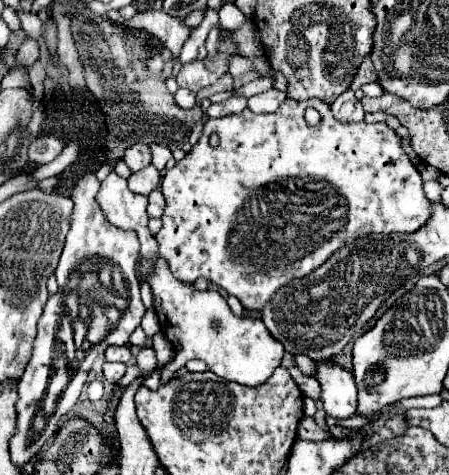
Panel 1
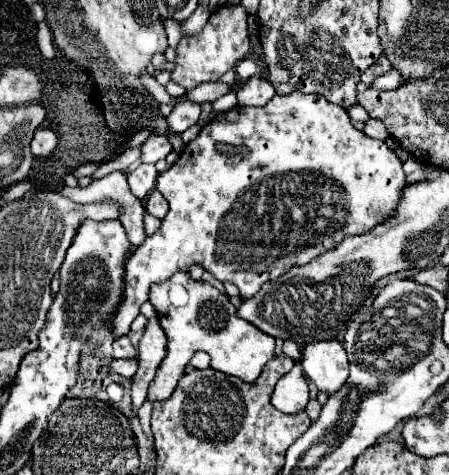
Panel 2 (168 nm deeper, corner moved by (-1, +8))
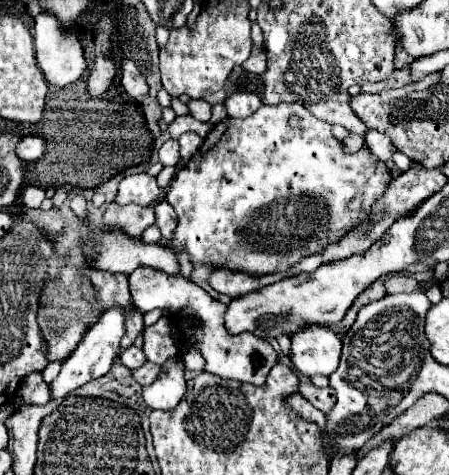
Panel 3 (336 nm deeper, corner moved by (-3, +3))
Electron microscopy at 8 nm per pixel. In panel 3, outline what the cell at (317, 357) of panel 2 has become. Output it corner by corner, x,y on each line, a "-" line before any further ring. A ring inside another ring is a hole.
312,325
292,335
290,339
292,339
292,347
290,347
292,363
302,375
330,377
330,373
338,369
342,343
332,329

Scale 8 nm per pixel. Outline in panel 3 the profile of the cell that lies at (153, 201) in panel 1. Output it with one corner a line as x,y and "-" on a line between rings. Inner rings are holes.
158,201
154,205
154,211
156,211
156,227
162,231
162,237
168,241
174,233
176,221
178,221
176,213
168,201

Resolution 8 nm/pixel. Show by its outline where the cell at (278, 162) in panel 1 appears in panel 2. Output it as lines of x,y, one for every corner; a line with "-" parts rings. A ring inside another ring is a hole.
292,92
288,96
274,96
266,106
258,106
258,108
236,108
230,110
228,114
224,114
224,120
212,120
208,122
196,140
188,142
178,158
176,164
172,164
166,172
162,172
158,176
158,184
156,190
170,202
170,210
166,214
166,218
162,220
162,226
158,228
158,232
154,232
152,236
148,236
142,246
136,248
136,252
128,258
126,268
124,268
124,298
120,300
116,312
110,318
110,332
114,338
126,336
130,332
130,324
132,320
140,314
140,306
148,300
148,288
150,284
156,282
164,282
168,280
172,274
176,272
186,272
190,266
200,264
204,266
204,270
208,270
210,274
214,274
220,282
232,282
240,288
240,296
242,298
252,298
260,286
268,280
276,280
278,276
282,276
284,272
288,272
292,266
300,266
306,264
310,260
314,260
316,256
336,248
346,236
354,236
354,234
362,234
372,230
376,224
384,222
396,208
396,204
400,202
400,192
404,190
404,170
402,170
402,162
398,160
398,156
386,146
386,142
382,140
374,140
364,136
364,132
356,130
352,126
352,120
348,118
346,110
330,104
328,100
324,100
324,96
318,94
298,94
-
216,144
226,144
226,146
234,146
236,152
226,154
226,152
218,152

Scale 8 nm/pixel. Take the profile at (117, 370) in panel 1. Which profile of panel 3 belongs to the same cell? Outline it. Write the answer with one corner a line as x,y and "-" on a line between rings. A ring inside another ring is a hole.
146,363
146,365
142,365
142,367
138,367
138,369
132,371
132,377
140,385
150,385
158,375
160,375
160,367
154,365
154,363

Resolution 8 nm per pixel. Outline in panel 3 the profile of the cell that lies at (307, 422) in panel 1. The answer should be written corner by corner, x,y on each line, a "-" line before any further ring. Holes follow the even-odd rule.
300,383
300,393
322,413
328,413
330,407
334,405
334,391
330,387
326,389
318,389
312,383

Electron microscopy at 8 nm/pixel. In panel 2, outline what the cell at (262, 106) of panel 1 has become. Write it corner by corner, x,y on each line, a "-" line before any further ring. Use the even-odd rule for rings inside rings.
252,76
236,92
240,106
264,106
274,94
272,84
260,76

